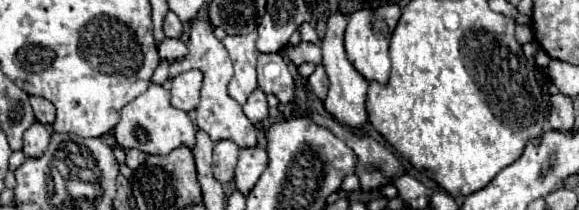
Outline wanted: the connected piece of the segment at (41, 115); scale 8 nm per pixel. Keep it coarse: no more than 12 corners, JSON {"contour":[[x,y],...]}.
{"contour":[[30,96],[36,120],[52,124],[56,108],[50,100]]}

